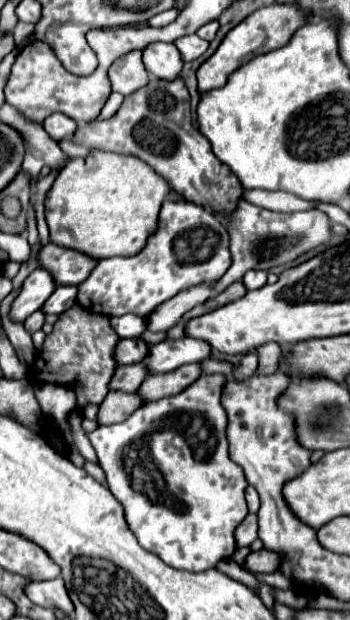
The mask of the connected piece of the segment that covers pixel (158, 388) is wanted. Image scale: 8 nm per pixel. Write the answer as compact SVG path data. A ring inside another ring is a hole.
M186 364L180 366L172 372L166 374L150 374L148 382L144 382L144 386L140 386L138 394L144 400L160 400L166 396L174 396L180 390L184 390L186 386L190 386L192 382L196 382L202 374L202 364Z

